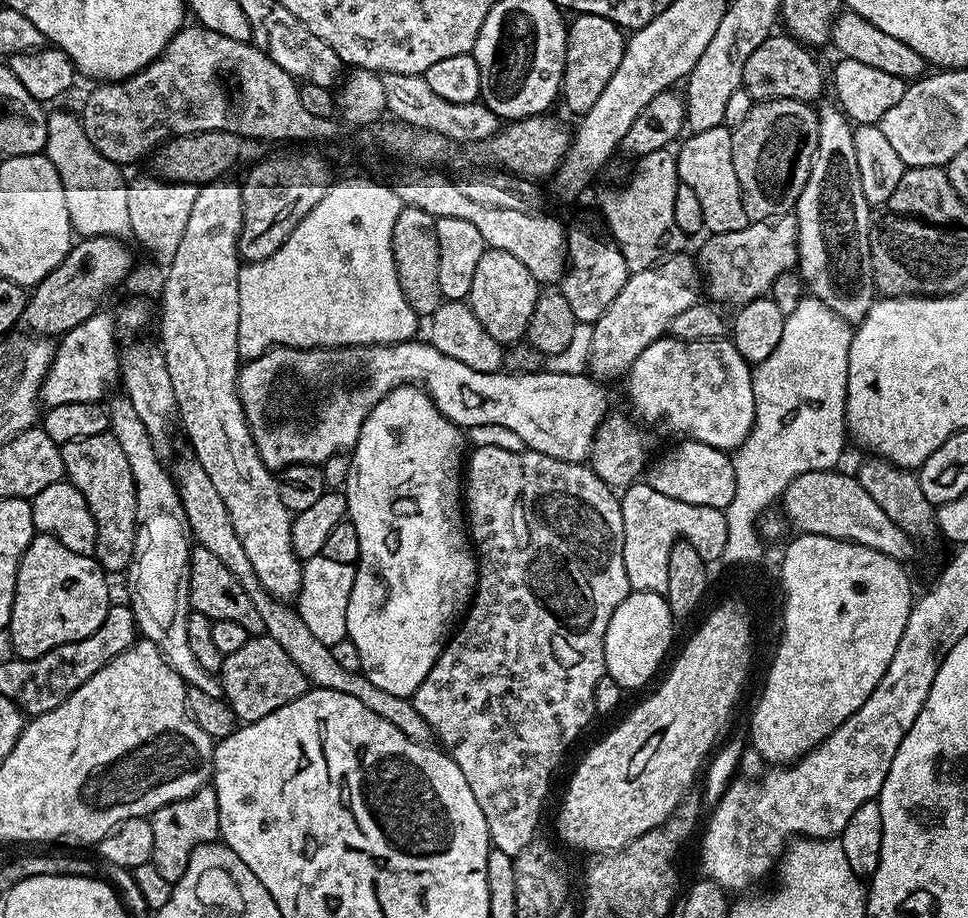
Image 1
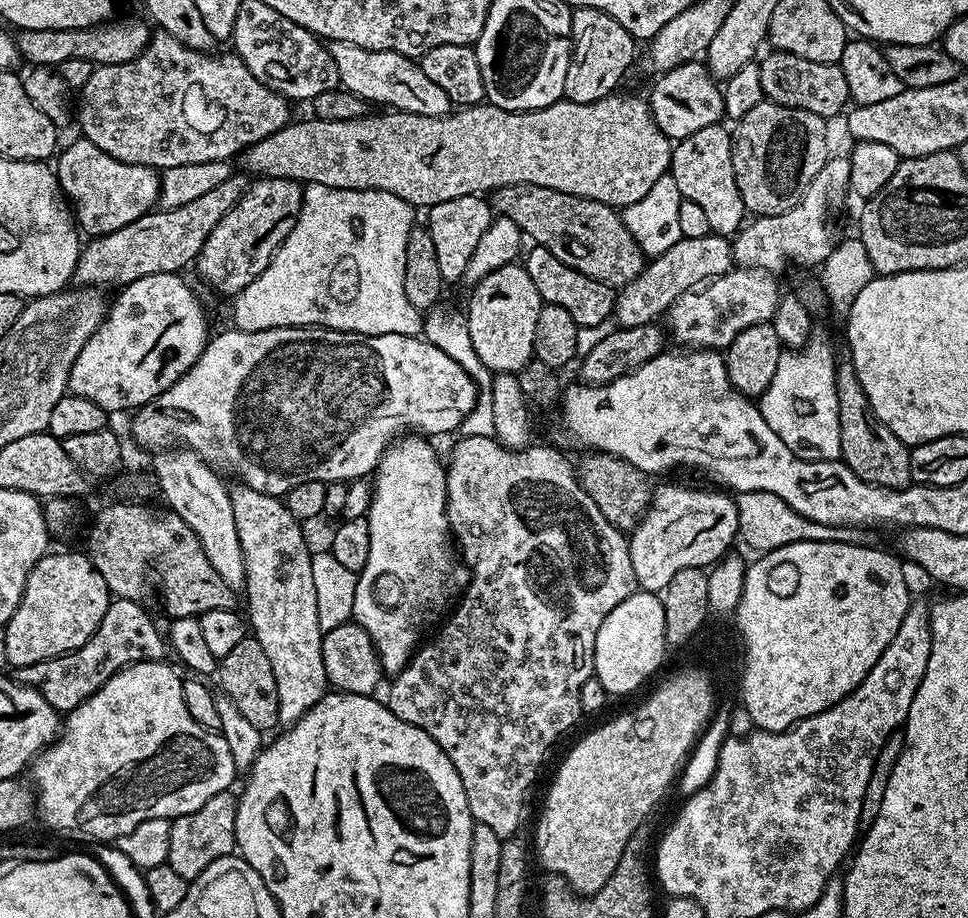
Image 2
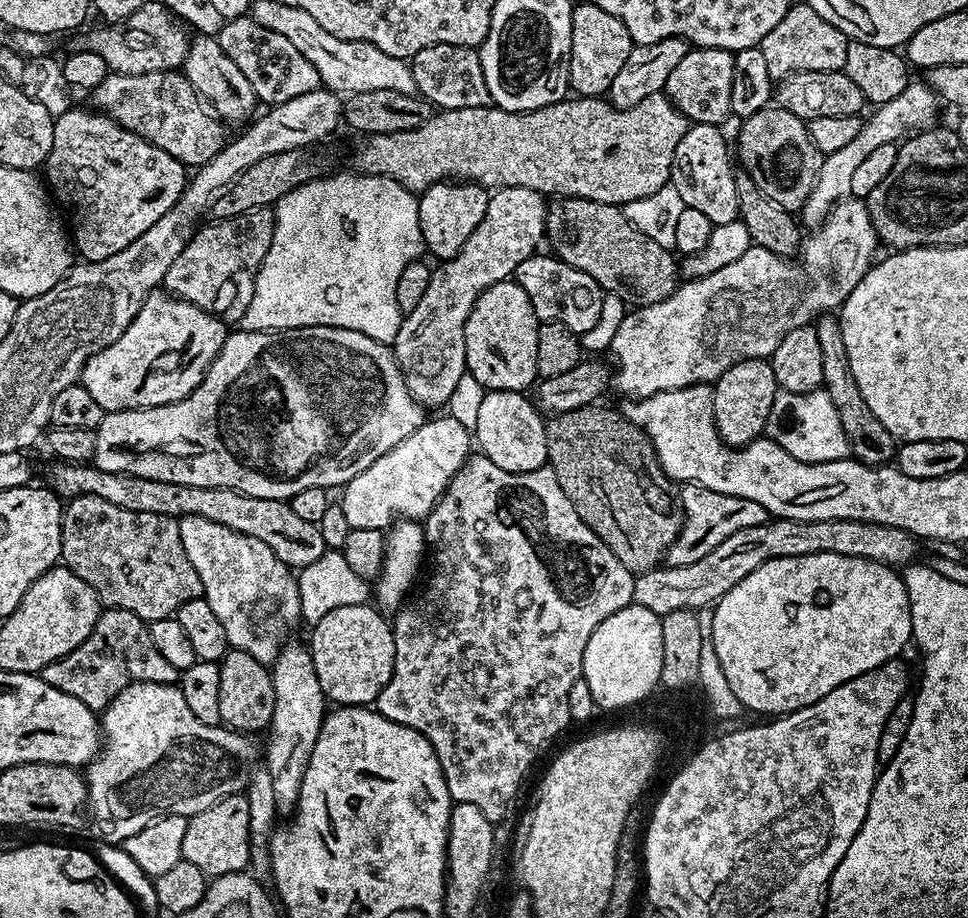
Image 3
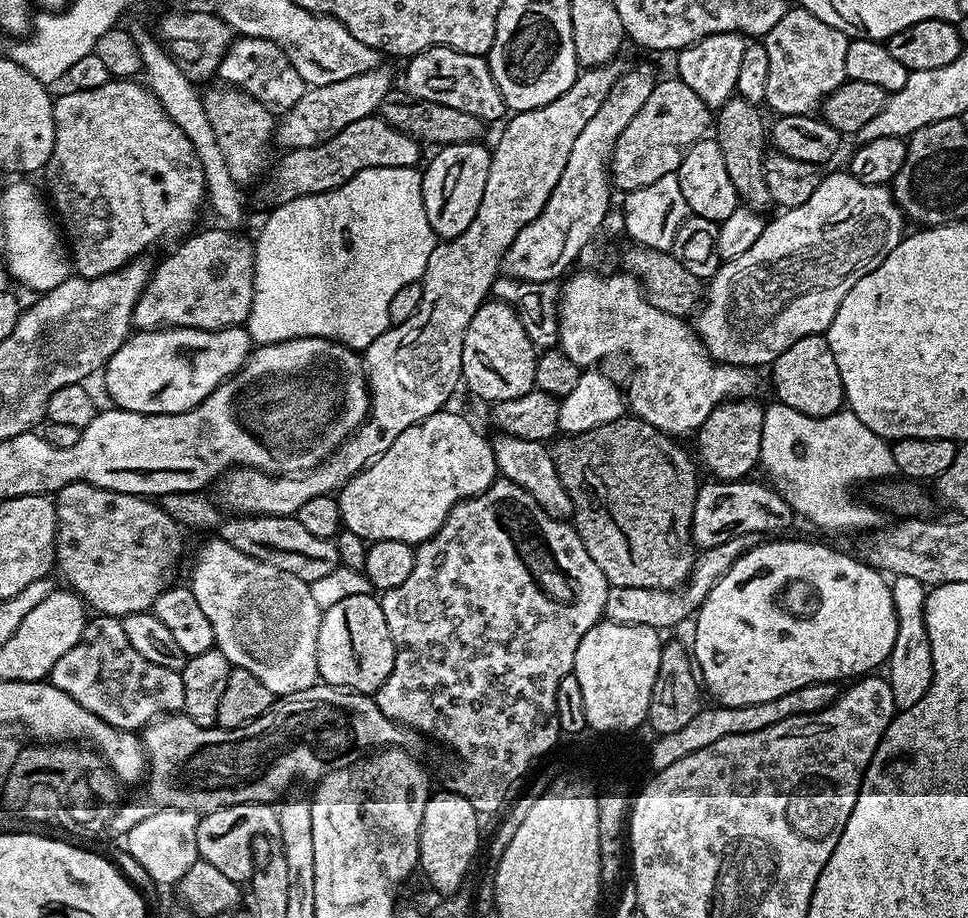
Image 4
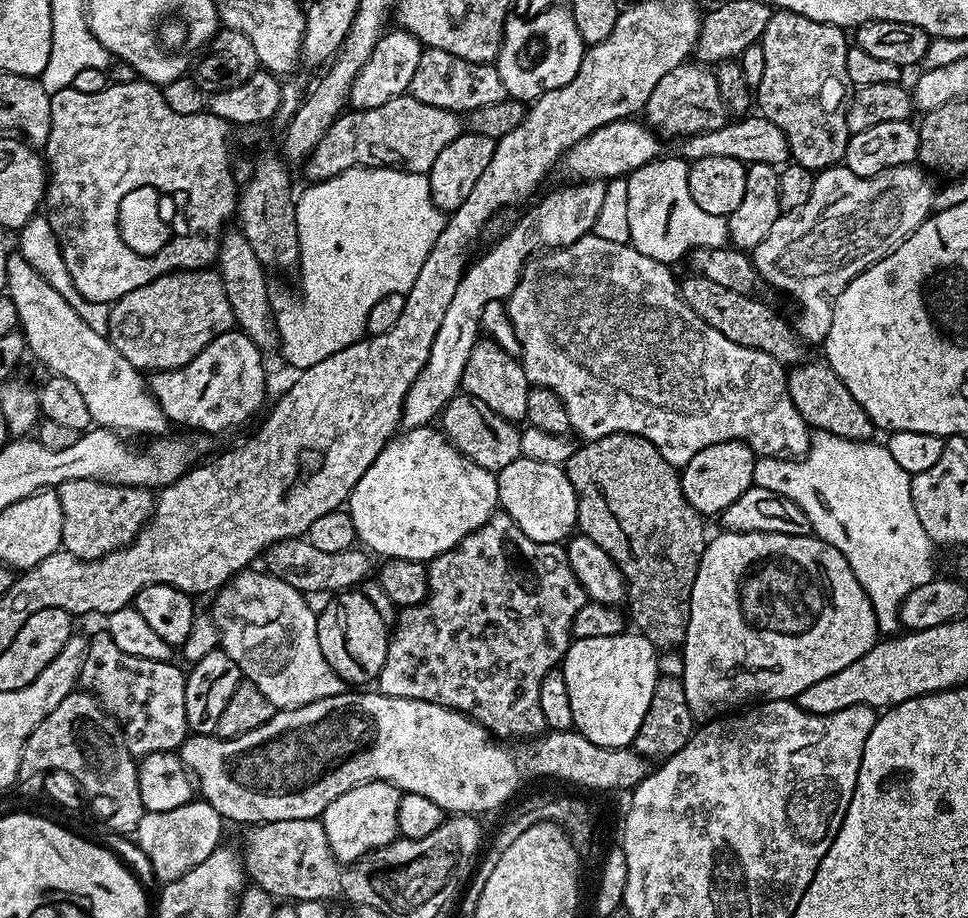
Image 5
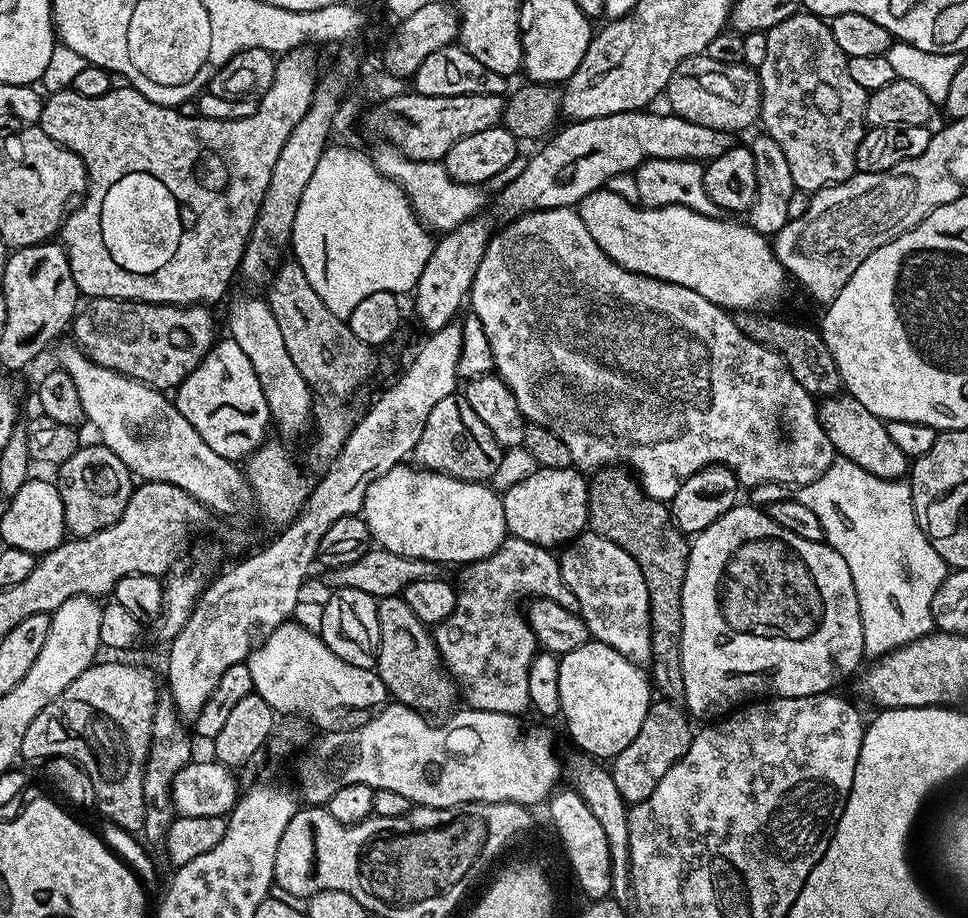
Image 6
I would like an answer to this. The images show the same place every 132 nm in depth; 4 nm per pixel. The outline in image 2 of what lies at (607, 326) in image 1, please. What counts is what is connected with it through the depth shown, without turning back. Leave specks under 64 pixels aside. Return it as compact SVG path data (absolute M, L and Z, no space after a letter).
M709 234L700 238L682 238L674 242L670 250L651 257L645 263L642 274L619 289L614 309L615 323L619 327L629 328L659 321L679 296L718 276L725 276L733 267L729 237Z

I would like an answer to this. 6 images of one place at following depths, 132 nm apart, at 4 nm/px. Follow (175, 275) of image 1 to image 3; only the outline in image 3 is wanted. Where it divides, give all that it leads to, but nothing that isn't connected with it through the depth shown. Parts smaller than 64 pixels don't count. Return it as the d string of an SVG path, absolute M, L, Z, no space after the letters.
M303 643L285 644L275 664L271 665L270 671L274 682L276 705L270 725L272 737L268 740L266 767L270 770L270 778L274 782L277 809L281 813L291 813L300 797L302 778L306 774L310 754L314 754L320 728L324 725L326 699L321 683L318 682L318 674L312 665L309 649Z

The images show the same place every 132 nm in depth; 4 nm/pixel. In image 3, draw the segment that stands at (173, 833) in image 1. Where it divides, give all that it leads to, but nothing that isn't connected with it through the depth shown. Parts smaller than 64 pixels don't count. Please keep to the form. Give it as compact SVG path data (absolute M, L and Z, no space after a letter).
M237 794L227 796L214 806L202 810L198 814L188 817L186 835L182 838L182 854L186 862L191 862L193 866L198 866L205 876L215 878L225 876L231 872L243 872L249 867L248 863L248 798L247 795Z

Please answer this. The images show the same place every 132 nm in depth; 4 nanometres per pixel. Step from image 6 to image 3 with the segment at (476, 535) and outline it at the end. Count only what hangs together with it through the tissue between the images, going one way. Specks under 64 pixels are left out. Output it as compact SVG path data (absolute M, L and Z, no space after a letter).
M442 414L437 420L425 419L423 426L414 430L414 434L410 434L410 438L398 442L398 446L394 446L386 454L382 454L382 458L378 458L378 462L374 462L374 466L366 466L366 470L362 470L362 474L358 474L348 484L343 485L344 497L339 497L338 503L346 514L346 522L350 522L352 529L387 530L401 520L419 521L421 518L427 517L428 513L432 511L432 507L438 503L447 490L456 471L463 468L468 460L470 455L468 440L470 444L470 432L449 414Z

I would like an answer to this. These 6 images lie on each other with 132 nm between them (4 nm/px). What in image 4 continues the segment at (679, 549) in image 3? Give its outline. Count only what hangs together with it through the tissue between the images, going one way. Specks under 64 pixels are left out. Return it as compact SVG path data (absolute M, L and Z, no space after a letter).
M745 478L743 480L726 480L723 482L711 482L712 484L701 483L697 490L697 500L694 502L694 514L692 524L692 541L697 549L703 550L706 548L713 548L722 542L730 542L730 538L735 536L745 536L746 534L763 534L763 532L778 532L774 534L784 534L788 527L791 526L792 520L794 521L794 513L791 506L788 505L788 497L784 495L783 491L772 488L767 488L764 484L755 484L755 479Z

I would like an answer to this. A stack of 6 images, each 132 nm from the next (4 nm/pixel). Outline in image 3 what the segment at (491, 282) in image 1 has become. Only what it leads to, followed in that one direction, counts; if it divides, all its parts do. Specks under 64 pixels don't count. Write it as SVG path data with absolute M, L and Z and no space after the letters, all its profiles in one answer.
M509 278L490 286L474 302L464 327L466 372L473 375L485 390L524 392L537 379L538 330L541 321L530 306L526 290Z

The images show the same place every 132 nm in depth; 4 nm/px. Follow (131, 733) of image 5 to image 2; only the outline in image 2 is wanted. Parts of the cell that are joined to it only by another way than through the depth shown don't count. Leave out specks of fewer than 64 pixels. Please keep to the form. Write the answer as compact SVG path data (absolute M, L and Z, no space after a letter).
M113 599L109 603L106 614L94 630L92 637L73 652L64 652L54 658L46 658L42 662L34 662L30 666L15 669L14 679L17 684L33 688L50 702L57 714L73 712L86 698L90 698L116 672L137 664L143 660L164 660L166 640L156 629L152 616L143 608L140 600Z

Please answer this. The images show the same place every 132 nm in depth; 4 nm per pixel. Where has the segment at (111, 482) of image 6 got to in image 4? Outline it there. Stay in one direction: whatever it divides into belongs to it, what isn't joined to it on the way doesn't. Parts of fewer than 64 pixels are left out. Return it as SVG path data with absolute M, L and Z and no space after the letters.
M79 480L55 493L56 563L55 567L69 580L93 613L101 616L126 617L147 612L152 603L173 583L176 563L180 560L181 525L166 514L155 499L131 496L87 484Z

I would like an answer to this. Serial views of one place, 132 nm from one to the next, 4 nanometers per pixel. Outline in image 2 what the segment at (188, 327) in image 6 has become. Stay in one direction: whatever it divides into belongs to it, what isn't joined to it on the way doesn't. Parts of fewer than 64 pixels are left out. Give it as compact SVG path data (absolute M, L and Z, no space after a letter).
M253 179L234 210L210 230L210 238L206 238L194 261L194 268L214 291L235 298L254 282L254 278L258 278L258 274L262 274L262 270L266 270L266 266L270 266L272 255L280 249L290 230L294 230L303 205L304 188L297 180Z

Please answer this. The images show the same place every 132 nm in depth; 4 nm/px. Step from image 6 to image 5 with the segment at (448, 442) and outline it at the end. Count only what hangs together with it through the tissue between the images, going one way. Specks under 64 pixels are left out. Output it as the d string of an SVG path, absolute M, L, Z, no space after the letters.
M457 394L444 407L442 413L442 431L452 445L466 458L470 458L478 466L498 473L509 466L520 454L521 429L513 421L502 418L482 398L474 398L467 394Z

